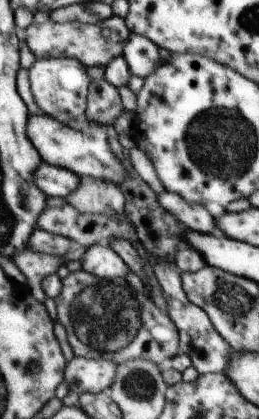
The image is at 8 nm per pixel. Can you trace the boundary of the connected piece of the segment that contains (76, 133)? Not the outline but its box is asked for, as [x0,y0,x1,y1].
[26,113,130,186]

